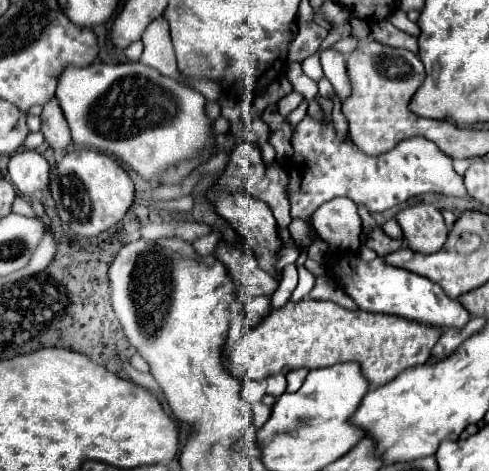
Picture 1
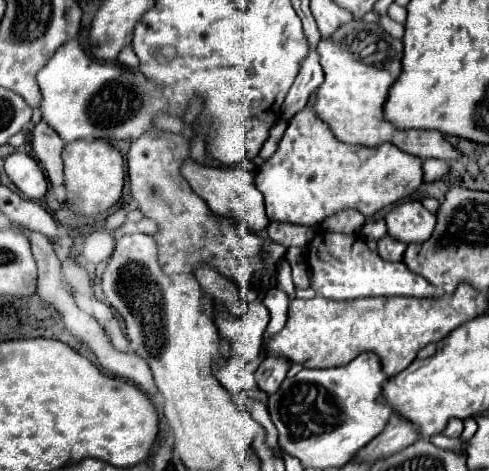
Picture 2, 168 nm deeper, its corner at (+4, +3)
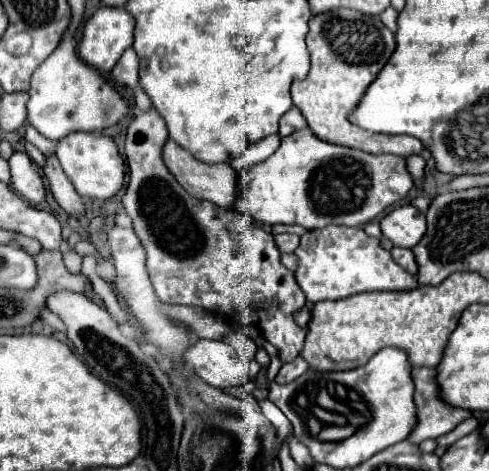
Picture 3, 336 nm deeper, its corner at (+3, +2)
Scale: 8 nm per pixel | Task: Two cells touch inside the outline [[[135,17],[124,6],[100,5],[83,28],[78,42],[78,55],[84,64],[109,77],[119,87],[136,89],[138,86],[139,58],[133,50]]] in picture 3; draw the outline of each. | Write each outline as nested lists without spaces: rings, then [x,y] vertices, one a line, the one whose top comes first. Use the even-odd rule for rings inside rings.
[[[100,5],[93,16],[88,19],[83,28],[83,35],[78,42],[78,55],[84,64],[91,65],[98,73],[109,77],[113,67],[119,61],[123,52],[133,46],[135,17],[125,10],[124,6]]]
[[[133,46],[127,48],[115,67],[109,74],[109,79],[119,85],[119,87],[136,89],[138,86],[139,58],[133,50]]]

